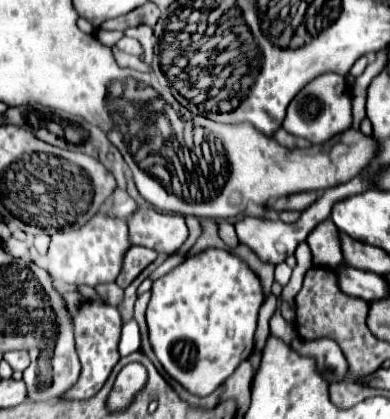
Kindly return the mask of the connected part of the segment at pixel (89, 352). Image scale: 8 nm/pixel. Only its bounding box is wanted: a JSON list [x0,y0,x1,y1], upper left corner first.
[63,302,121,400]

